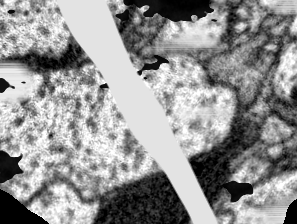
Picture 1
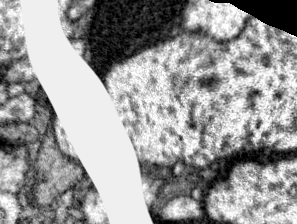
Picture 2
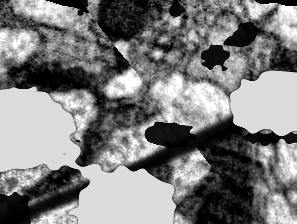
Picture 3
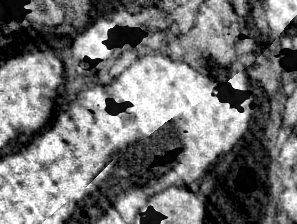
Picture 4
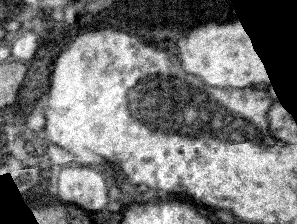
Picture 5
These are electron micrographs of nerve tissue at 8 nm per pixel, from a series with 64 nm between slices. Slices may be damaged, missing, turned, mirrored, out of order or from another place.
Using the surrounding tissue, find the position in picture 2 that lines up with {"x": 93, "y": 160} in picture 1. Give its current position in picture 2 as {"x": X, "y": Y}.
{"x": 187, "y": 67}

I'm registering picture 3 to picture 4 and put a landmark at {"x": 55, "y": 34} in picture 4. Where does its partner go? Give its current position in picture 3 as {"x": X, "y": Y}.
{"x": 89, "y": 68}

